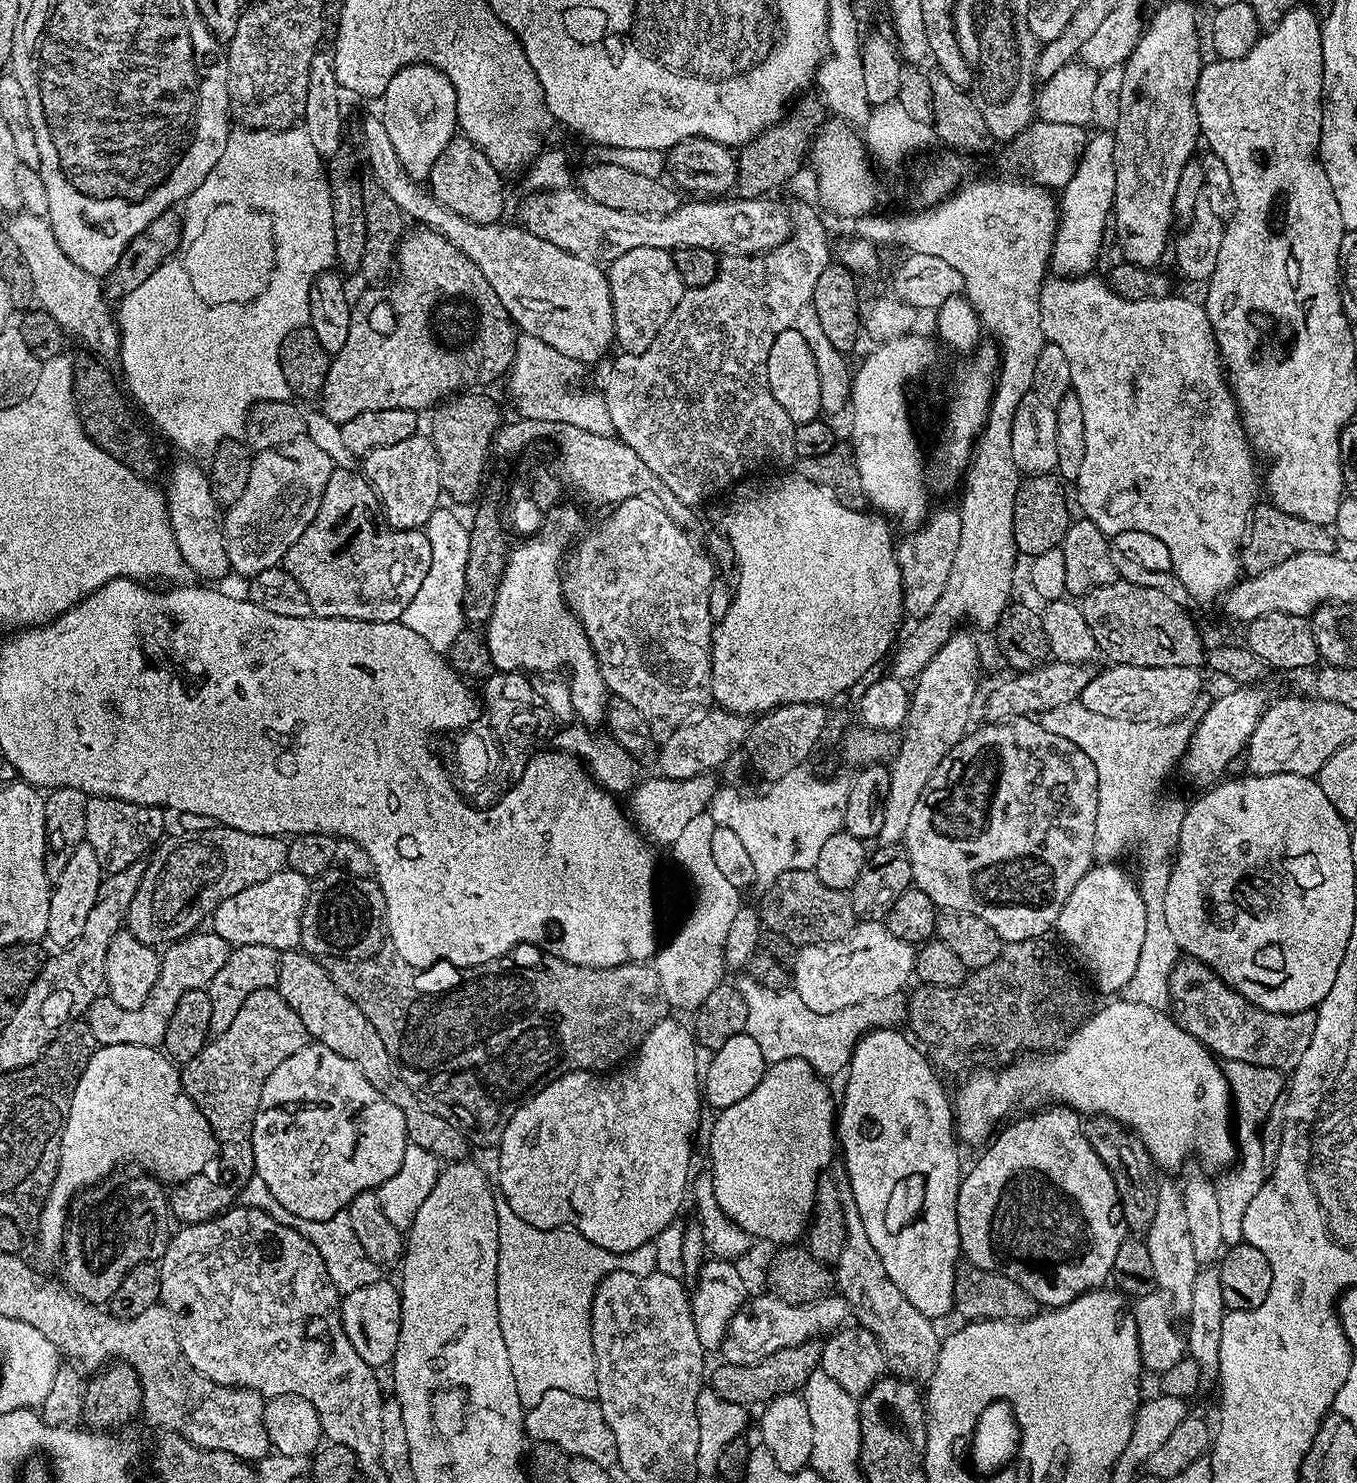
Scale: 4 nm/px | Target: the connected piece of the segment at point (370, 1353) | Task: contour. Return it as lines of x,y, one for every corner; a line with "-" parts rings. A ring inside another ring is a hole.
387,1278
376,1280
370,1286
347,1293
340,1301
340,1321
350,1338
350,1346
358,1350
358,1358
371,1368
380,1370
382,1366
391,1365
398,1350
400,1333
400,1289

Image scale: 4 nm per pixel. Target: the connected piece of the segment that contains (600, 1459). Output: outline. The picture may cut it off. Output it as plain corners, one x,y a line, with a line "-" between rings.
546,1390
546,1394
525,1411
524,1430
533,1441
550,1442
569,1457
590,1458
590,1462
598,1462
598,1466
609,1467
612,1431
595,1399
566,1394
566,1390

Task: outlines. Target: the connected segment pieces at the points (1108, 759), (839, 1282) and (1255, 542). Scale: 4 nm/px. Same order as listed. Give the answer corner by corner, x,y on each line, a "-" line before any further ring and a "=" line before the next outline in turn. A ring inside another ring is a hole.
1079,702
1063,704
1043,713
1042,723
1047,732
1058,734
1078,746
1094,762
1098,774
1098,818
1096,819
1096,854
1101,861
1116,862
1123,852
1132,851
1140,859
1138,883
1146,908
1146,938
1142,954
1138,954
1138,970
1124,988
1127,999
1142,1006
1169,1007
1168,974
1181,959
1180,947
1170,934
1166,922
1166,886
1170,886
1172,861
1180,837
1185,801
1162,800
1160,783
1171,768
1177,767
1190,739
1189,725
1184,722
1149,722
1144,718
1106,718
1094,714
=
847,1186
837,1187
835,1191
841,1202
844,1234
840,1257
834,1263
835,1287
848,1304
855,1323
878,1338
886,1357
887,1371
902,1380
927,1382
936,1369
941,1333
936,1333
937,1325
914,1310
914,1306
906,1302
902,1290
890,1282
886,1266
882,1266
882,1258
878,1258
878,1250
874,1250
870,1238
866,1238
866,1226
862,1226
852,1191
=
1260,502
1252,509
1252,518
1248,522
1248,531
1240,549
1240,563
1245,573
1265,572
1270,570
1270,566
1294,554
1332,552
1332,540
1334,541
1333,533
1325,525
1306,522
1294,514
1278,510
1270,502

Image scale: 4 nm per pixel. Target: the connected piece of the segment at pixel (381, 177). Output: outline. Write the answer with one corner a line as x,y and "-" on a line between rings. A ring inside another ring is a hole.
379,115
366,117
364,122
362,120
362,128
363,124
364,152
368,155
367,171
376,179
378,186
382,186
386,194
390,194
390,202
394,202
394,206
398,206
409,221
416,220
412,222
432,228
450,242
454,242
454,246
458,246
458,250
462,250
462,254
466,254
466,258
470,258
470,262
474,262
482,270
489,286
494,290
494,294
498,294
502,306
508,312
508,319
523,335
538,338
546,342
546,346
554,346
554,350
566,354
566,358
574,358
582,366
588,366
607,354
608,347
613,347
616,339
616,327
608,277
597,261
578,258
554,246
554,242
546,242
546,238
538,238
515,223
475,224
454,214
454,210
442,206
442,202
438,202
421,181
406,174
390,142
390,133
386,131
384,121

